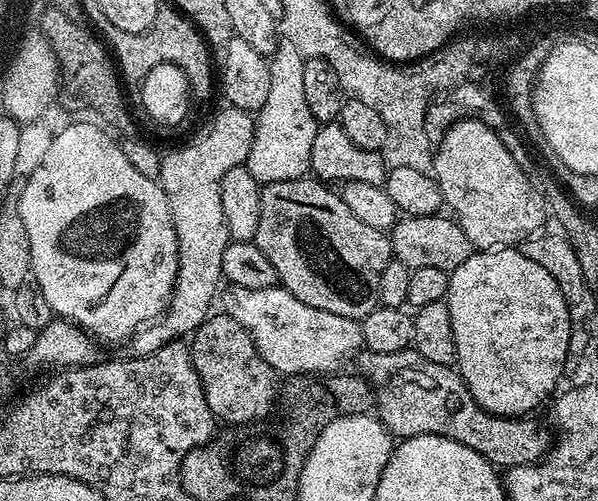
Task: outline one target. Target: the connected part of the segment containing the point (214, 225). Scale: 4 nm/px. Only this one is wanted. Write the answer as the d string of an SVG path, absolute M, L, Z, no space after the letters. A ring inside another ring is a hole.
M230 105L224 108L212 117L211 124L200 135L193 136L184 147L164 154L159 160L157 182L169 201L173 229L177 233L179 272L167 310L131 336L132 356L148 355L174 339L190 336L208 318L211 302L214 299L216 302L219 283L223 279L222 257L229 242L225 209L221 209L221 177L225 177L229 169L246 164L256 122L252 112Z

